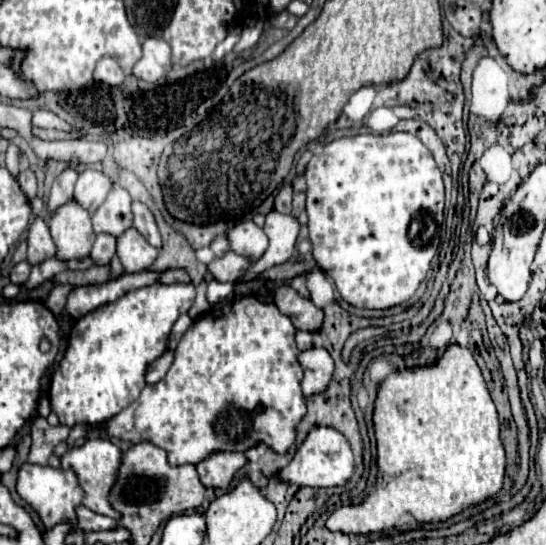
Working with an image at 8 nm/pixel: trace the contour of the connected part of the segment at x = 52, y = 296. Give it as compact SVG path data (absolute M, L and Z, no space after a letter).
M65 284L58 285L53 288L45 301L46 307L55 315L59 316L63 313L68 293L76 288L75 285Z

